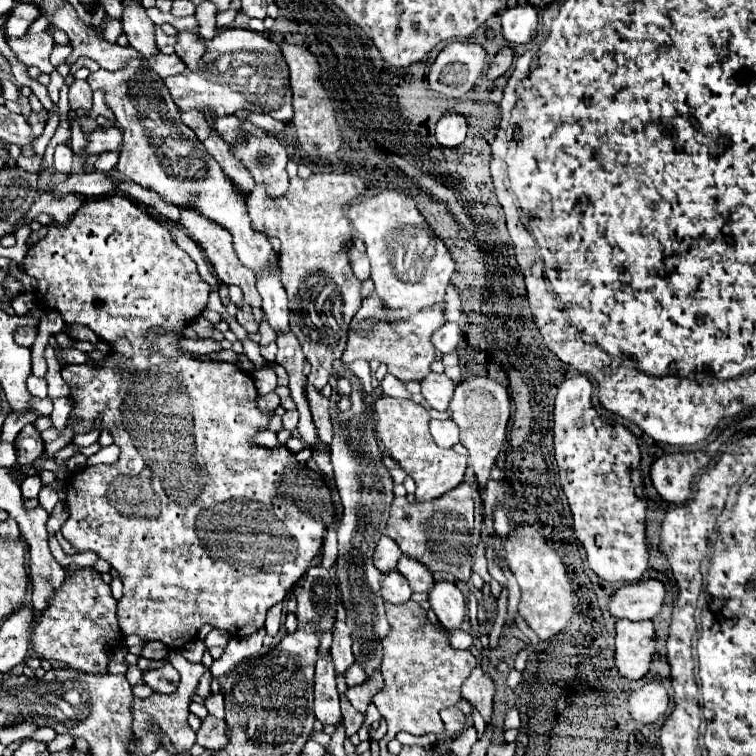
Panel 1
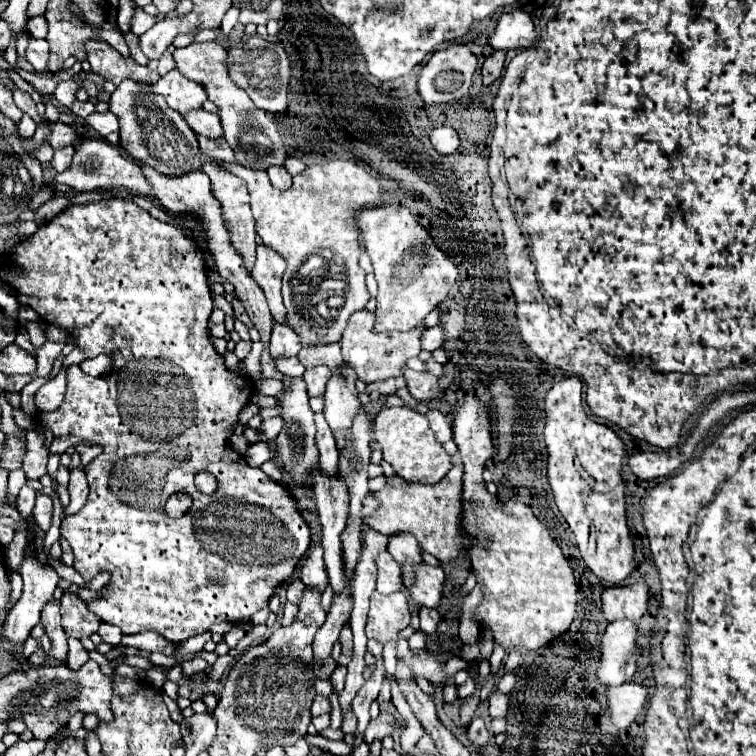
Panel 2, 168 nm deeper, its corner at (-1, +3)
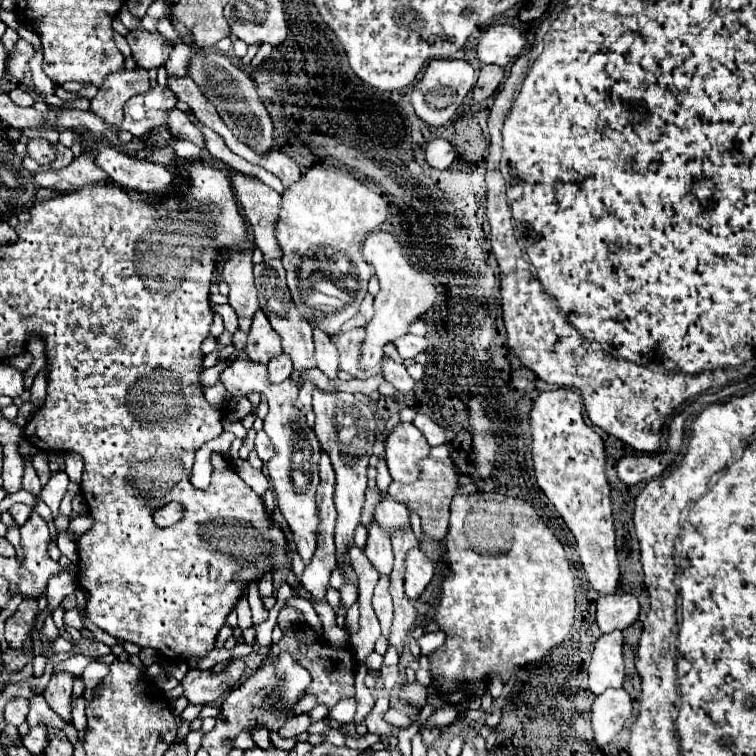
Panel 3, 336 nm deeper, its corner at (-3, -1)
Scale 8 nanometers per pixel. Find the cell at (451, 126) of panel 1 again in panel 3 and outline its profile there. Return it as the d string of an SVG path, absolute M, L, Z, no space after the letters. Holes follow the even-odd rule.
M433 138L427 144L427 162L433 168L445 170L445 168L451 166L453 160L455 160L455 150L453 150L453 146L451 146L449 140L445 140L445 138Z

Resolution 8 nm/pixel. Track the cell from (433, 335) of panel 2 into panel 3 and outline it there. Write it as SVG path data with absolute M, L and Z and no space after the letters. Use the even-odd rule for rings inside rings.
M407 334L401 340L397 340L395 346L397 346L397 352L401 354L401 358L415 358L419 352L427 350L427 338Z

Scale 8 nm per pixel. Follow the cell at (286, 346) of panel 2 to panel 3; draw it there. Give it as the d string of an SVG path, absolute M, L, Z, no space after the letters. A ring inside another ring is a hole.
M279 354L267 364L267 368L269 368L269 376L271 376L273 382L283 382L283 380L287 380L291 376L293 362L291 362L291 358L287 354Z

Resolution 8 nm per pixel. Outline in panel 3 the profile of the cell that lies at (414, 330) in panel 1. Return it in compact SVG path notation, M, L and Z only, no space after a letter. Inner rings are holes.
M359 326L359 328L351 328L347 332L341 332L341 334L333 334L331 340L335 342L337 350L339 350L339 368L353 374L353 378L359 378L359 380L367 380L367 378L373 378L373 376L383 376L383 372L377 368L377 370L359 370L359 362L361 362L361 344L365 340L365 328Z

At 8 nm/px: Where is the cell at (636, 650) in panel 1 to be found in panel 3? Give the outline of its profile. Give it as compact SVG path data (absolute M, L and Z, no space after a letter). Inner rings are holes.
M615 630L603 634L593 650L589 664L589 690L601 694L607 688L621 688L625 682L623 660L623 632Z

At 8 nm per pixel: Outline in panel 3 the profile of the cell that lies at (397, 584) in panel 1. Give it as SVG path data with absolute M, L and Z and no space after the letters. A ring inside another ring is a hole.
M373 522L369 526L369 544L365 546L365 556L369 558L369 562L373 564L373 568L383 574L389 576L393 570L393 550L391 550L391 540L389 536L385 536L381 532L381 528Z

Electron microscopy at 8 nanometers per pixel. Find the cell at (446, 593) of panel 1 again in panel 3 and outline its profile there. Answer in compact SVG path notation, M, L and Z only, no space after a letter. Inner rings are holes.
M413 548L405 558L405 594L409 600L417 600L433 578L433 562L423 554L423 550Z

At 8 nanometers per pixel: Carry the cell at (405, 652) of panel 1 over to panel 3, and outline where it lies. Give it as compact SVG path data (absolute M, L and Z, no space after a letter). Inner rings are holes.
M381 576L381 580L375 586L373 610L381 622L383 636L389 638L391 636L391 624L393 624L393 604L391 604L391 596L389 596L389 578L385 578L385 576Z

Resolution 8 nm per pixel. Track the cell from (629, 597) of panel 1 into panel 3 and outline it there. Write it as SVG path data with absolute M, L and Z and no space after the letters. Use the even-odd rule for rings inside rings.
M629 592L603 594L597 602L597 624L603 632L625 630L639 616L639 600Z

